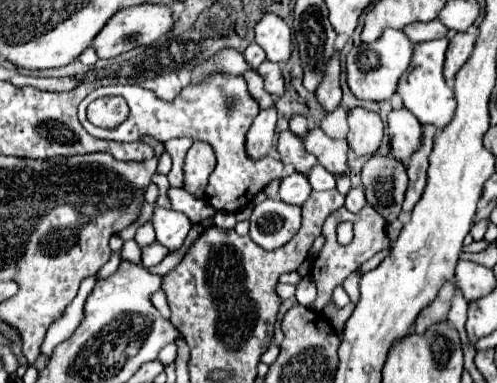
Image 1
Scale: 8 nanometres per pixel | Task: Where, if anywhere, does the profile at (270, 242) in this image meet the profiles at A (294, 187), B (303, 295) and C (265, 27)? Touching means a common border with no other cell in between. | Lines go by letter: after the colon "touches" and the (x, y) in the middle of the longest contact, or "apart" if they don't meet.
A: touches (287, 202)
B: apart
C: apart

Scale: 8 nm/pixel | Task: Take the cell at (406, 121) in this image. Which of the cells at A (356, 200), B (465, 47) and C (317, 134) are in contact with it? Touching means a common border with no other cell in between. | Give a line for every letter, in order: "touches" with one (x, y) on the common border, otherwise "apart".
A: apart
B: apart
C: apart

